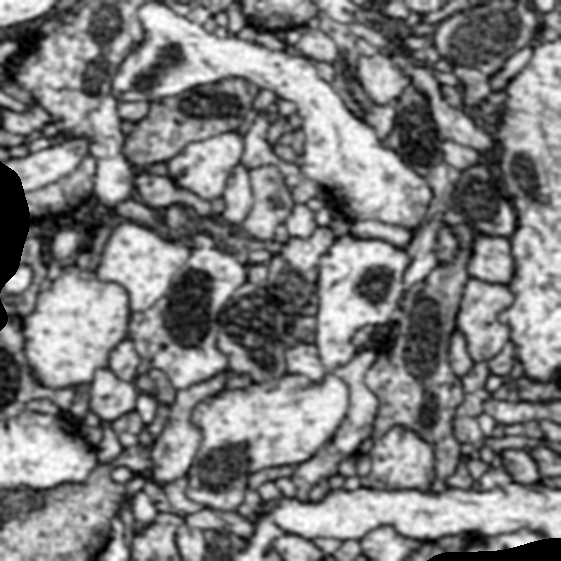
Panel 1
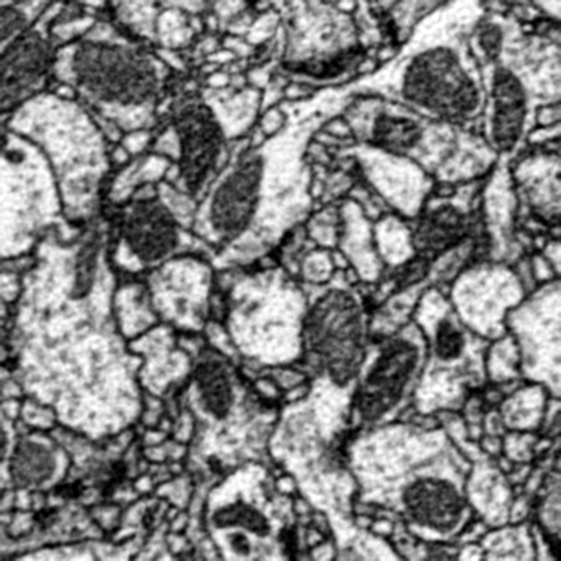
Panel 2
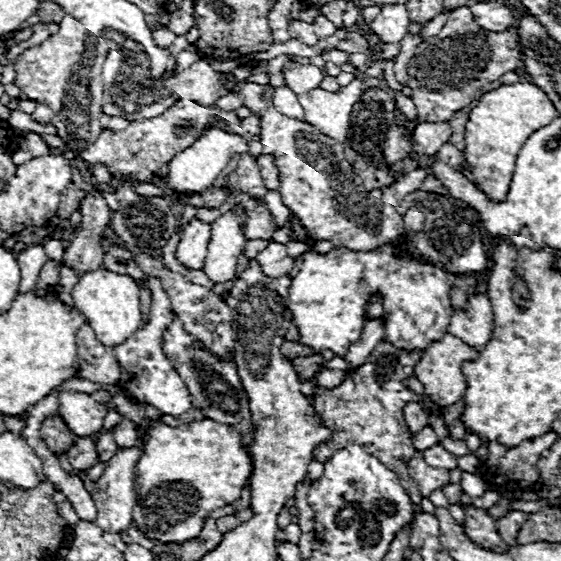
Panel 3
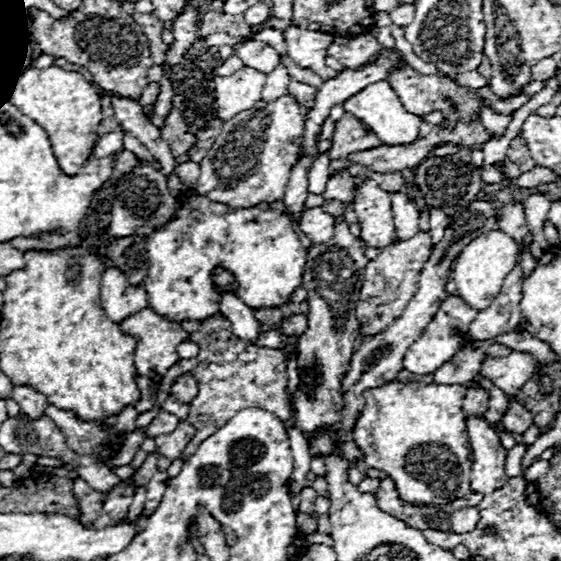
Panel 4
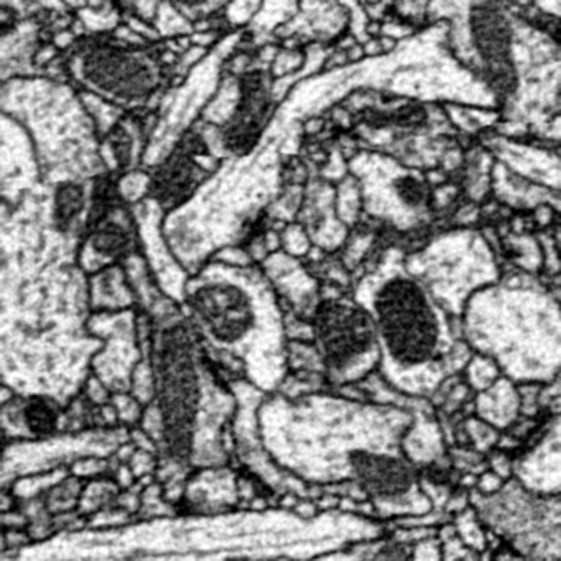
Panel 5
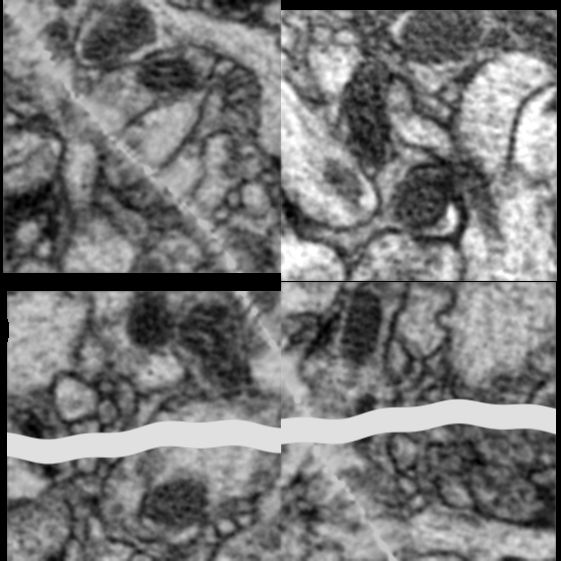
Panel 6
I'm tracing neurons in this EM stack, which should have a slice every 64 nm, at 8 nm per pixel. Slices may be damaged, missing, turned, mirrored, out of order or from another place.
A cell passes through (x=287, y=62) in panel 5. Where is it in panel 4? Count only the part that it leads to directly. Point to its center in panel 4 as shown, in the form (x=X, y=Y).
(x=260, y=57)

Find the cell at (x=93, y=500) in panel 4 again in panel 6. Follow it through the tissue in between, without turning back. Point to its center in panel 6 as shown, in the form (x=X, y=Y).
(x=486, y=494)

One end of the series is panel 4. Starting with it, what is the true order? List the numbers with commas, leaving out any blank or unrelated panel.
4, 3, 2, 6, 1, 5

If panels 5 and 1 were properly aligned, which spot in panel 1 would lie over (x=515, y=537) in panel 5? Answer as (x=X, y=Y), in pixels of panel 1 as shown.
(x=99, y=531)

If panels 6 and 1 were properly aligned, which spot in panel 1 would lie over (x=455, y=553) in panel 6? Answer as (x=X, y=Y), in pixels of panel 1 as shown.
(x=525, y=530)

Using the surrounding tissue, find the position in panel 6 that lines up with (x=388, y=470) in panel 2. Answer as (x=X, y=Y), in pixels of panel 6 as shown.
(x=217, y=473)

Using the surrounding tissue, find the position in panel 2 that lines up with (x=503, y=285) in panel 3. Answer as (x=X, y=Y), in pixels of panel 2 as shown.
(x=98, y=284)

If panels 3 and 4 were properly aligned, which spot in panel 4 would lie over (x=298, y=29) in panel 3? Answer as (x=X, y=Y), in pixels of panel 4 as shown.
(x=264, y=4)

